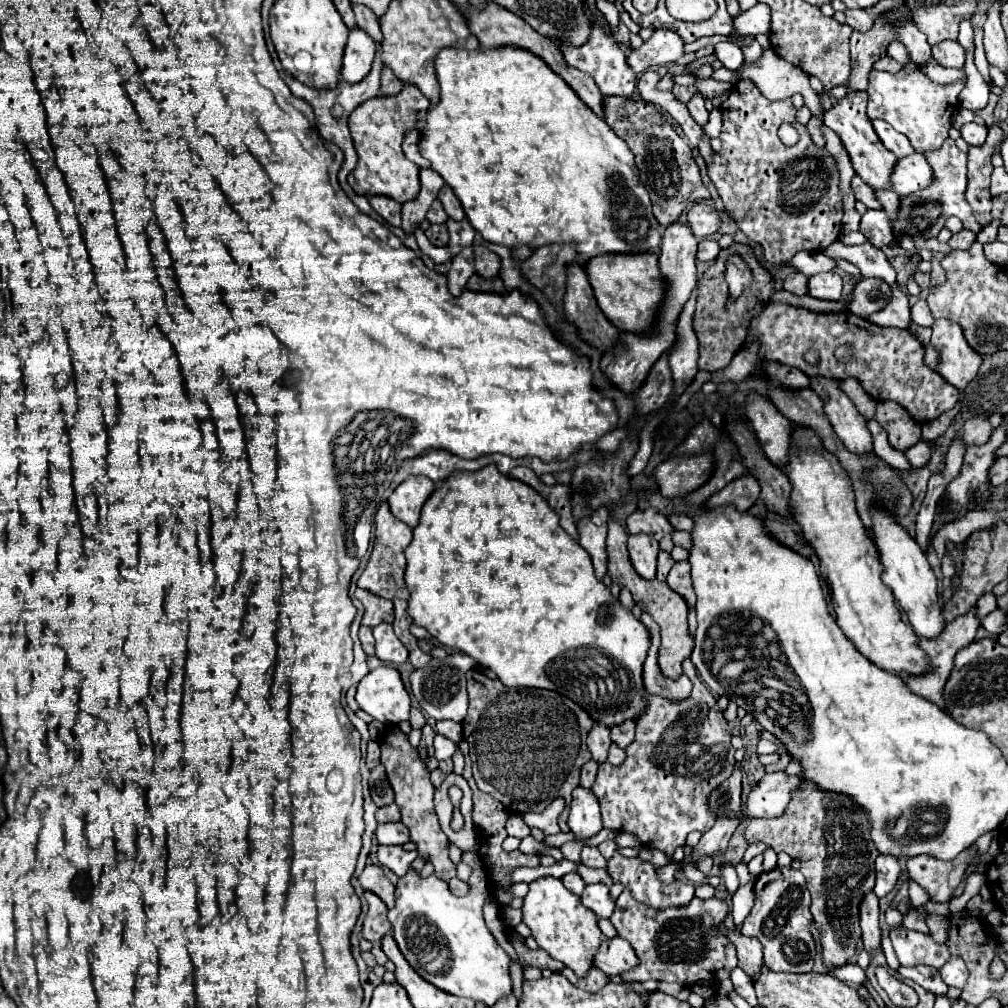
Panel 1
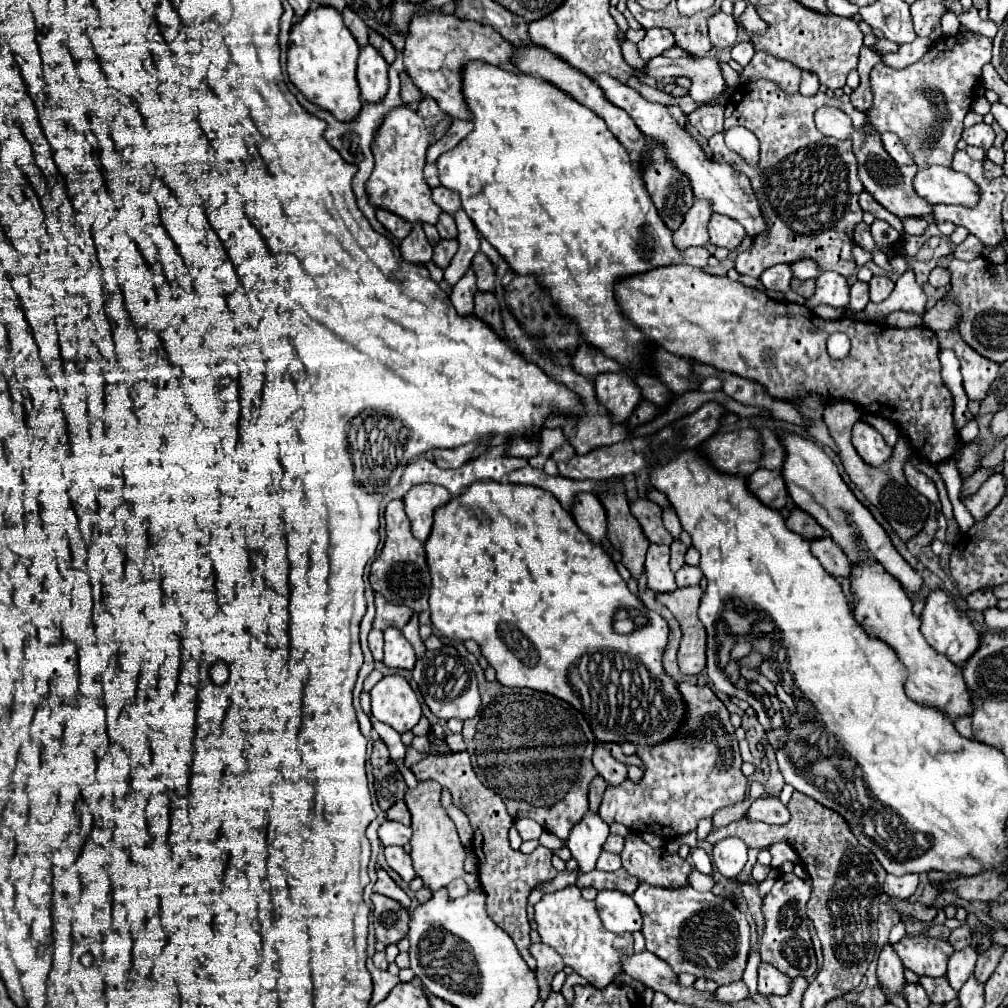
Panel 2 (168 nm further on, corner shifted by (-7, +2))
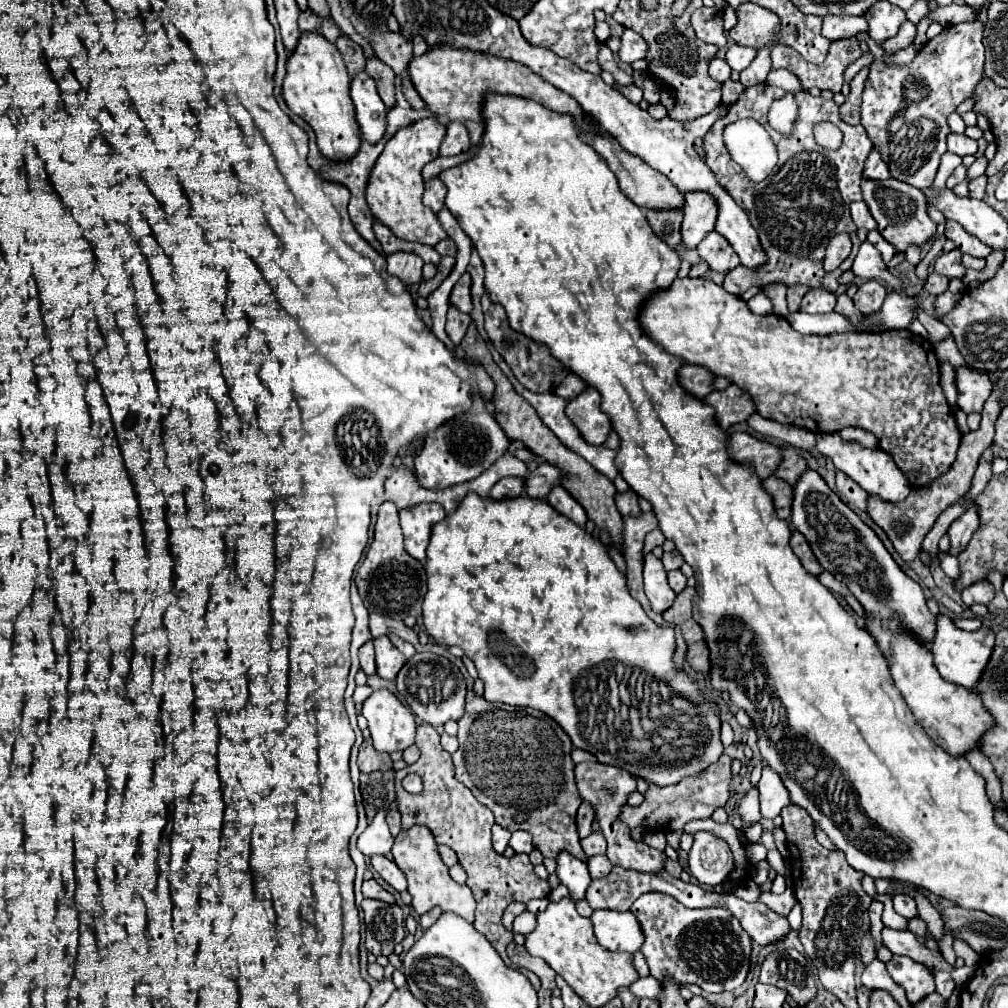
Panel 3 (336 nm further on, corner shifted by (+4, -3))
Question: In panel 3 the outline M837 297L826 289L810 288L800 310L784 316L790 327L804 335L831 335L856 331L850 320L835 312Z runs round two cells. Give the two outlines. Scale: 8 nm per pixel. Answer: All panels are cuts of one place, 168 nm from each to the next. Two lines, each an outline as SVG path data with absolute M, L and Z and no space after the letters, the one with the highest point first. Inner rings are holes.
M810 288L809 292L803 296L800 310L809 314L825 314L835 312L837 297L826 289Z
M799 310L784 316L790 327L804 335L831 335L856 331L850 320L844 315L831 312L825 314L809 314Z

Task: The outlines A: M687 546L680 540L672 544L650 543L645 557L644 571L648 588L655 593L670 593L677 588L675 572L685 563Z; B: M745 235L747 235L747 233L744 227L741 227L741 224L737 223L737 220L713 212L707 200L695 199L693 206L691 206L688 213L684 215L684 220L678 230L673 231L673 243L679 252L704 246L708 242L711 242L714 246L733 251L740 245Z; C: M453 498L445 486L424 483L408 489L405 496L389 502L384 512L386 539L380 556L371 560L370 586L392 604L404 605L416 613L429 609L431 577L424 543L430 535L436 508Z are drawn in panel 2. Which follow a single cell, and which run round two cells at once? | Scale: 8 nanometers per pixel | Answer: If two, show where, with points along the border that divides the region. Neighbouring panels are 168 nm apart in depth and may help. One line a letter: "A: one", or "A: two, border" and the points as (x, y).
A: two, border (669, 545), (668, 566), (674, 573)
B: two, border (713, 212), (706, 226), (709, 241)
C: two, border (401, 498), (403, 508), (410, 523), (411, 532), (423, 543)

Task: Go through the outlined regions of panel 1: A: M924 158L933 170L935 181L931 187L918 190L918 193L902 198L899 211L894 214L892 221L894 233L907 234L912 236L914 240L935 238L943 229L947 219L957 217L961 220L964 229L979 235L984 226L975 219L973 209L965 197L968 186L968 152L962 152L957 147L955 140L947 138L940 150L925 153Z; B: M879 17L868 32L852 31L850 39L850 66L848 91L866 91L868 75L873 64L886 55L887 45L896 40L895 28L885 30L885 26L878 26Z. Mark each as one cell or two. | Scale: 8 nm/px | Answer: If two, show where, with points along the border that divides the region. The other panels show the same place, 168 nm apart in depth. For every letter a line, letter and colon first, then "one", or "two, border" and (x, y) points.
A: one
B: one

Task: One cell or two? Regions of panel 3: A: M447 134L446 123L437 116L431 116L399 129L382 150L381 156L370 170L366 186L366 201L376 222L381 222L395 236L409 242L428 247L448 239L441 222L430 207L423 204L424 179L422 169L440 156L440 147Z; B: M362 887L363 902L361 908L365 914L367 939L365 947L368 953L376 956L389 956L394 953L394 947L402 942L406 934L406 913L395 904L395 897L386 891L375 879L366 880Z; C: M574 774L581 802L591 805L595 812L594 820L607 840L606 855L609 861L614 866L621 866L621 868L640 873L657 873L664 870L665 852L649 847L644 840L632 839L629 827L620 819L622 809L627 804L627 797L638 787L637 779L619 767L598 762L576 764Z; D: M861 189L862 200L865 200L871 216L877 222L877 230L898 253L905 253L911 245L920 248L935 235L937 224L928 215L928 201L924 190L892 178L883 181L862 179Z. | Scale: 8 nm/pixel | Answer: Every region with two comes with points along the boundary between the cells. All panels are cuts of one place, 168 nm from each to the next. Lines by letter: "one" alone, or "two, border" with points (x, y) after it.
A: one
B: two, border (365, 898), (376, 898), (394, 904)
C: one
D: one

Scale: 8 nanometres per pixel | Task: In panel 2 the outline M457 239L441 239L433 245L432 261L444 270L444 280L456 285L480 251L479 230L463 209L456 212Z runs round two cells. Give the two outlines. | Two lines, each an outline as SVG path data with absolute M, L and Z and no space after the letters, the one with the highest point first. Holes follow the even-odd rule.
M463 209L456 212L455 222L457 225L458 250L452 258L451 264L444 268L444 280L449 285L456 285L456 282L462 278L462 275L470 267L472 260L477 252L480 251L479 230L472 223L472 219L465 214Z
M441 239L433 245L432 261L442 269L447 268L457 250L457 239Z

